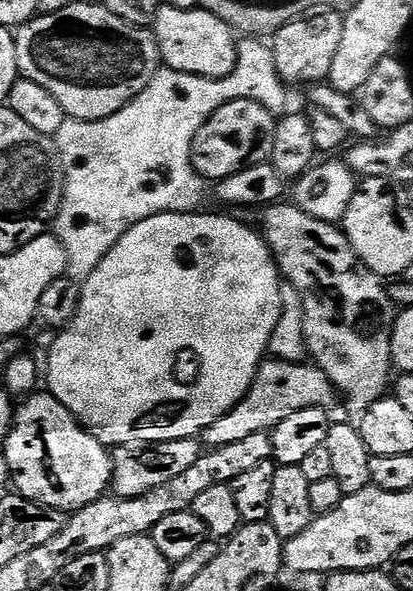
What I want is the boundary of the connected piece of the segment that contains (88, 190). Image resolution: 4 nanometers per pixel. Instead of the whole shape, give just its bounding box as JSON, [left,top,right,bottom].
[53,37,288,285]

